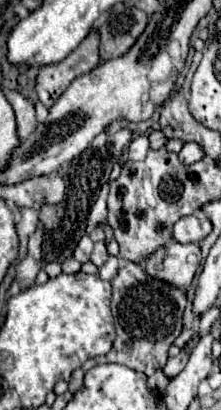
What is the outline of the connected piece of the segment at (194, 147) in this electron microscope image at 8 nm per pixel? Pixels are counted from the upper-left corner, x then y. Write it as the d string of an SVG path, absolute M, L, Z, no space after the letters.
M187 143L181 151L179 151L179 159L183 161L183 163L187 163L187 165L191 165L191 163L197 163L199 159L203 159L205 155L203 155L203 149L197 145L197 143Z

